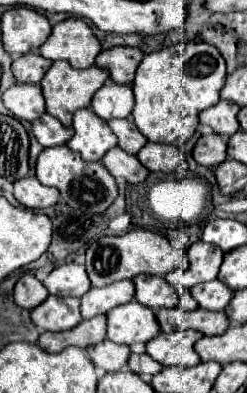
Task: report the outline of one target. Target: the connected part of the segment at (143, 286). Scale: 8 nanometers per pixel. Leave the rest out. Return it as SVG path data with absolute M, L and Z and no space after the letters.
M138 274L134 278L136 284L136 294L134 298L148 306L150 310L158 310L158 308L174 308L180 304L180 296L178 290L168 284L164 278L160 276L150 276L150 274Z

